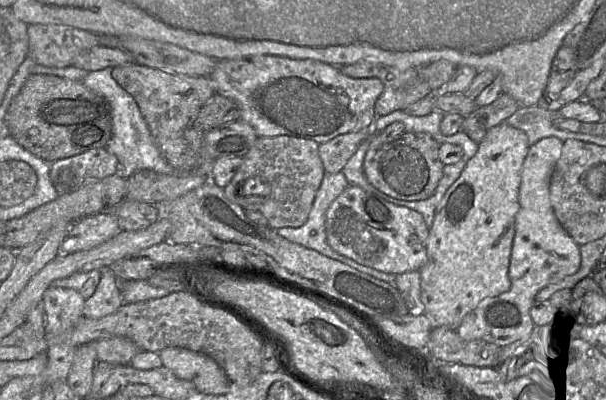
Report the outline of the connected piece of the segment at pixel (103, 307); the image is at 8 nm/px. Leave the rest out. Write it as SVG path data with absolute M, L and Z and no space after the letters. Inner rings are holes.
M110 267L101 269L101 278L93 296L84 303L83 316L99 319L114 313L123 305L118 278Z

